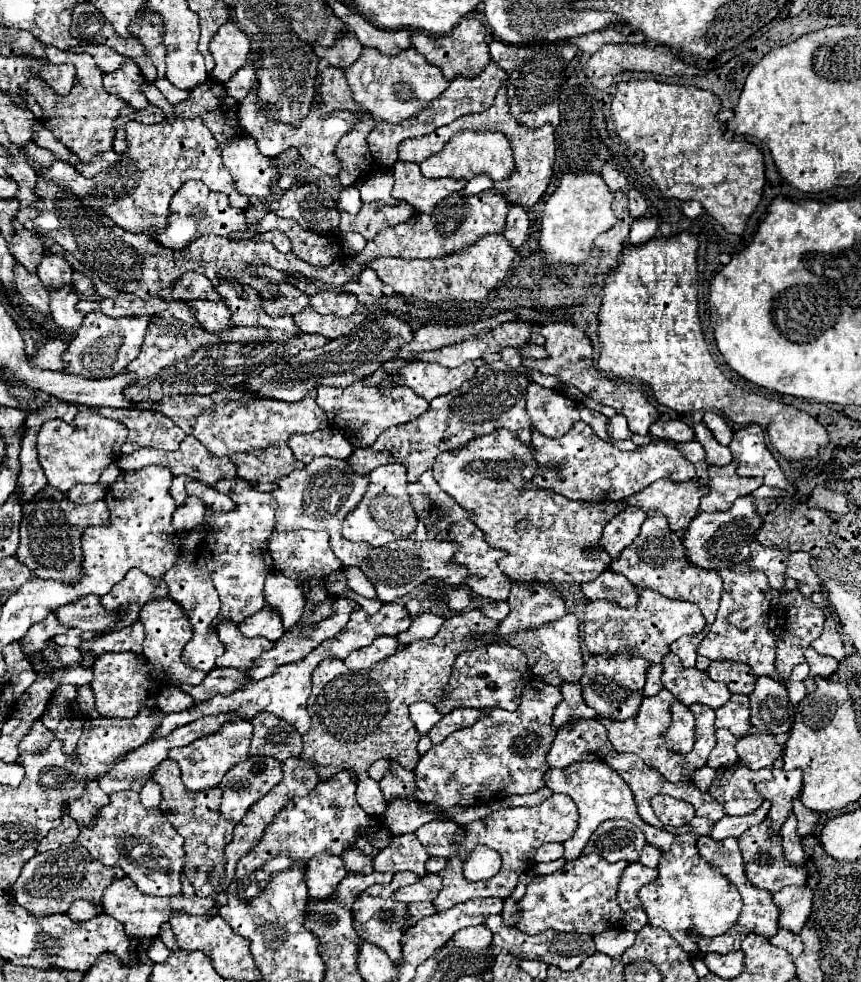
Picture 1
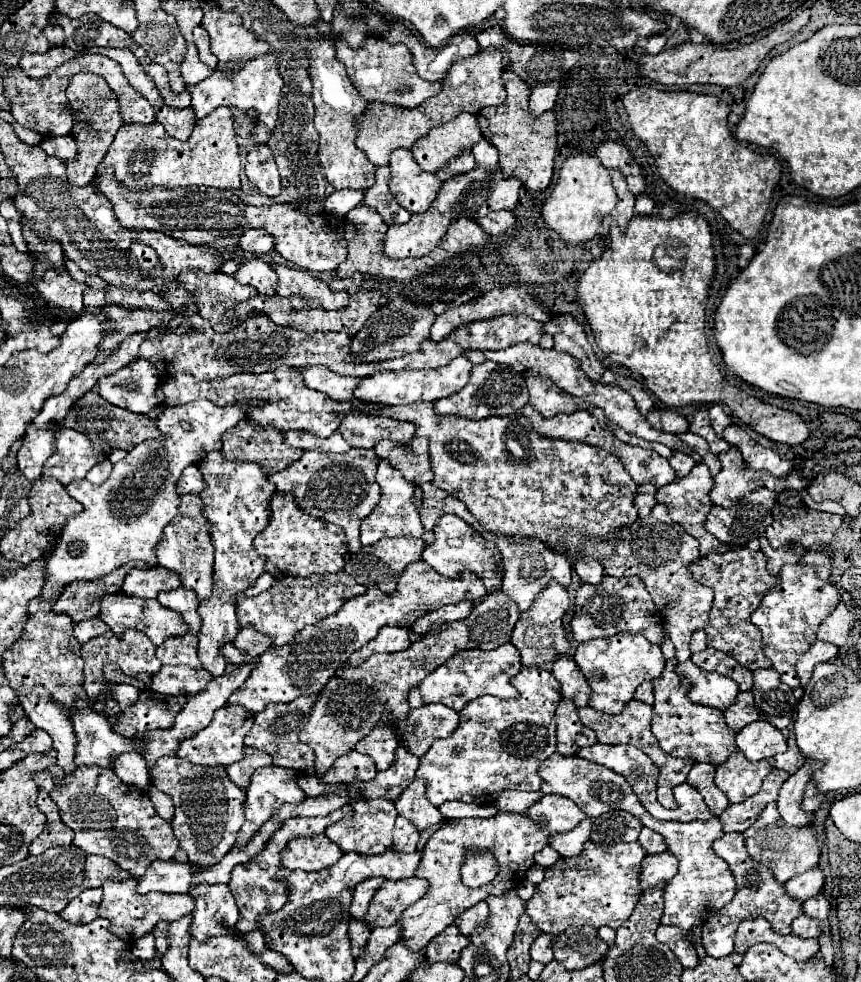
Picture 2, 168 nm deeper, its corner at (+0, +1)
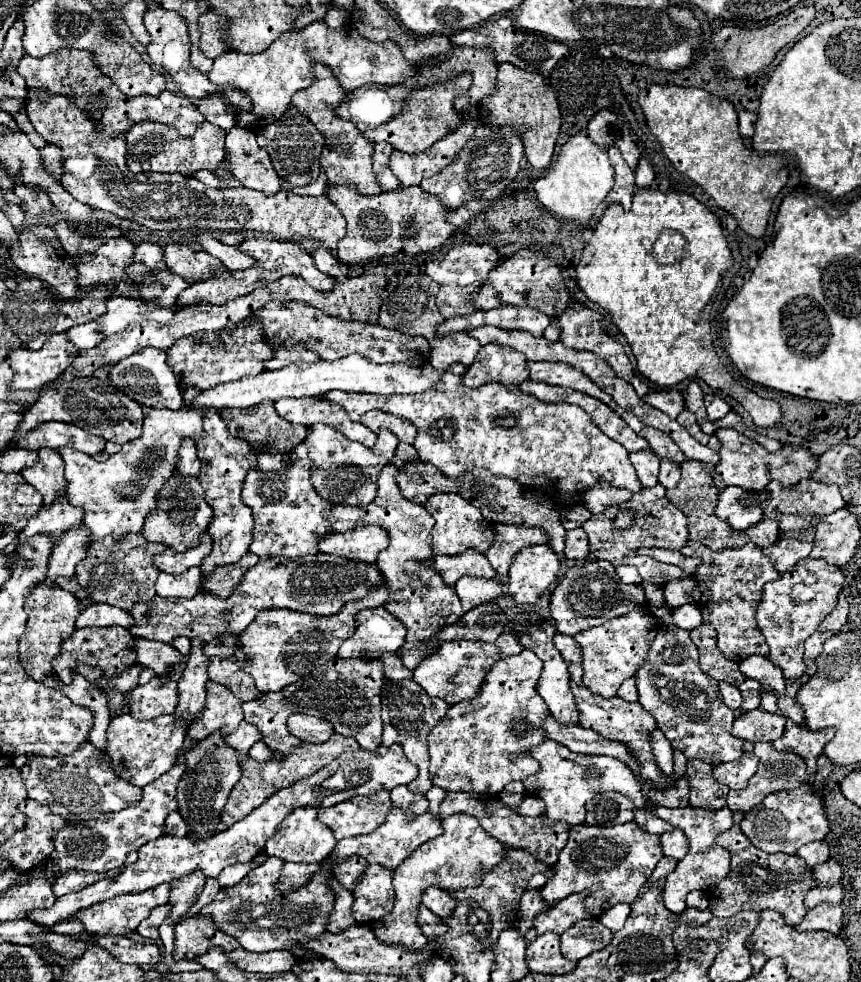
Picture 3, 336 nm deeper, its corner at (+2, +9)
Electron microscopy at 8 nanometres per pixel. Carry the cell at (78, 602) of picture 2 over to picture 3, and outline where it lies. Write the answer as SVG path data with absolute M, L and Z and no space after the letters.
M105 537L105 541L89 545L87 557L77 565L75 575L79 585L91 593L93 603L109 603L129 611L133 605L137 605L137 601L149 601L149 597L155 597L159 569L153 565L153 557L165 549L165 545L151 543L145 537L125 537L125 541L113 541L113 537Z

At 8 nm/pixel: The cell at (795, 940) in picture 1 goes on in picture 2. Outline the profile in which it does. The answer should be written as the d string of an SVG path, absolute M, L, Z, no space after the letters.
M799 915L799 917L791 923L791 935L811 939L811 937L819 935L819 923L817 923L817 921L813 921L813 919L809 919L809 917Z

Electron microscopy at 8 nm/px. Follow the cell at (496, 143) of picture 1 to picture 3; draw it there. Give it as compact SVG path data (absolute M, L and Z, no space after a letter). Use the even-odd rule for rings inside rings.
M467 71L459 73L459 75L461 77L455 77L455 79L451 77L451 79L445 79L445 81L435 81L433 85L427 85L423 89L413 89L405 99L405 103L401 107L401 113L397 113L385 125L367 129L363 133L363 137L373 141L373 143L387 141L395 149L399 149L403 153L411 153L411 155L429 149L429 145L433 145L437 139L447 135L449 129L459 123L459 117L457 117L457 113L453 109L453 99L457 95L463 95L471 85L471 79L465 77L465 75L469 75ZM439 119L441 119L441 125L439 125Z

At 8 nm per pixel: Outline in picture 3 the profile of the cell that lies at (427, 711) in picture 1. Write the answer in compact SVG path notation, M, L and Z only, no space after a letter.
M397 653L383 655L381 663L383 663L383 669L385 669L385 677L389 677L391 681L403 681L403 679L411 679L413 677L413 673L403 667L401 659L397 657Z

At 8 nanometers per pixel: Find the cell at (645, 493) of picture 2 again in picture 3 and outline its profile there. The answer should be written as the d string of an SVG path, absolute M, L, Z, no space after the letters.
M645 449L645 451L635 451L635 453L629 453L629 459L639 475L639 481L643 487L653 487L657 485L657 473L659 473L659 457L651 451L651 449Z

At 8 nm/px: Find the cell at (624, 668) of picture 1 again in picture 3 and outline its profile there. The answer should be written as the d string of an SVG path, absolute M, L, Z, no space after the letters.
M625 613L625 617L617 617L607 621L605 625L591 627L575 635L575 641L583 647L583 685L601 697L617 695L621 683L635 675L635 671L643 665L647 651L651 647L653 637L657 635L657 619L651 613Z

